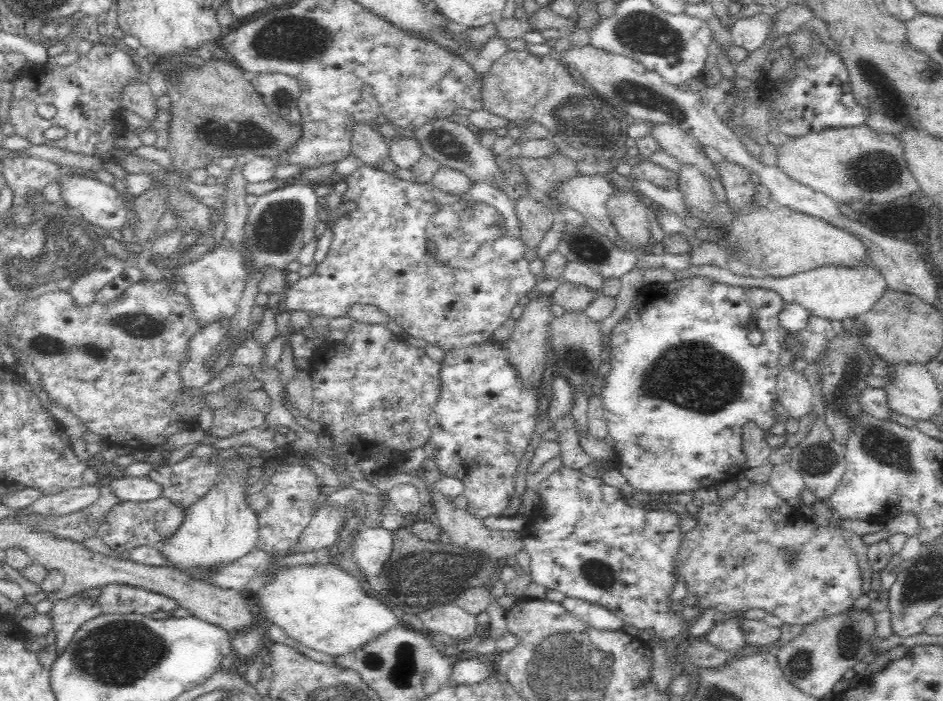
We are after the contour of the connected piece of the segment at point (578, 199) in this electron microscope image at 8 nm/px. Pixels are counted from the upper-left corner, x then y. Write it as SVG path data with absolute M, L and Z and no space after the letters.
M602 171L593 175L577 175L557 182L558 195L569 208L578 210L588 225L602 236L606 236L618 247L628 251L642 253L644 249L629 250L619 241L619 234L610 221L606 202L614 193L614 186L602 175Z

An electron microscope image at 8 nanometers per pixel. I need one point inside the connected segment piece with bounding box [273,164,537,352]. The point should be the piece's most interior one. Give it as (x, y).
(380, 255)

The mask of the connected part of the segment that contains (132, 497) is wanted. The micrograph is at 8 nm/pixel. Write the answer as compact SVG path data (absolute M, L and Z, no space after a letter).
M120 472L114 480L110 480L108 487L120 502L147 502L162 497L162 489L150 479L135 478Z

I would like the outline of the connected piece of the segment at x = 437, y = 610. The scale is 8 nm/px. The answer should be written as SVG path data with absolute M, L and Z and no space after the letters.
M455 603L421 608L418 619L424 622L422 626L426 626L430 632L442 632L452 638L460 638L462 642L480 631L476 615Z

